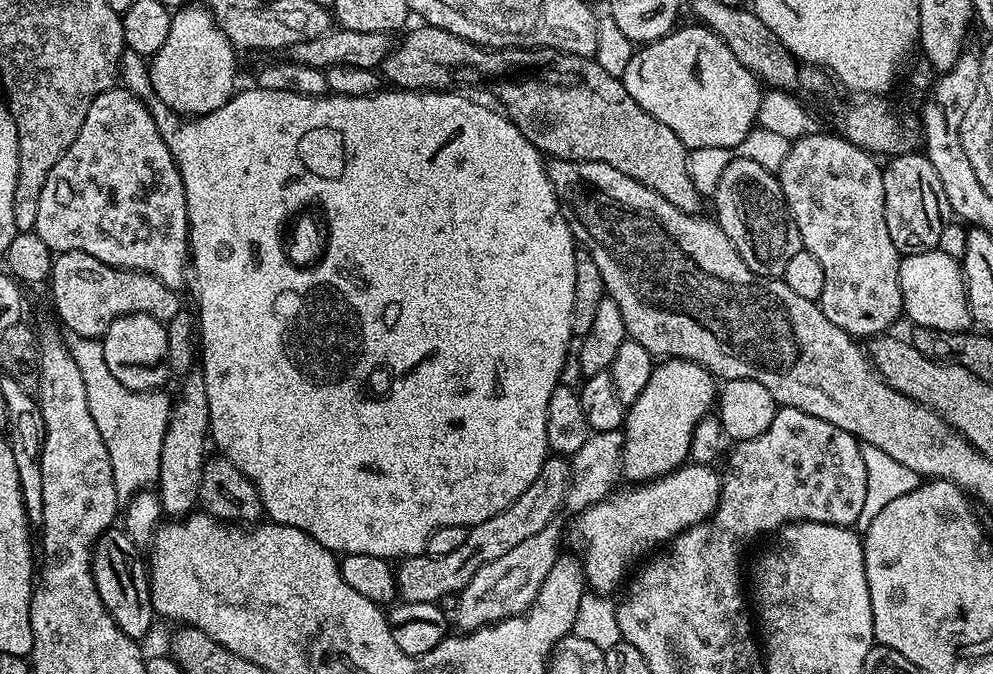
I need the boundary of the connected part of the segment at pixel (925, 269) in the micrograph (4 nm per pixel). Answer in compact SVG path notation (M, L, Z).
M939 250L903 257L900 261L900 289L904 303L903 315L909 316L917 328L962 332L972 324L964 269L957 257Z

